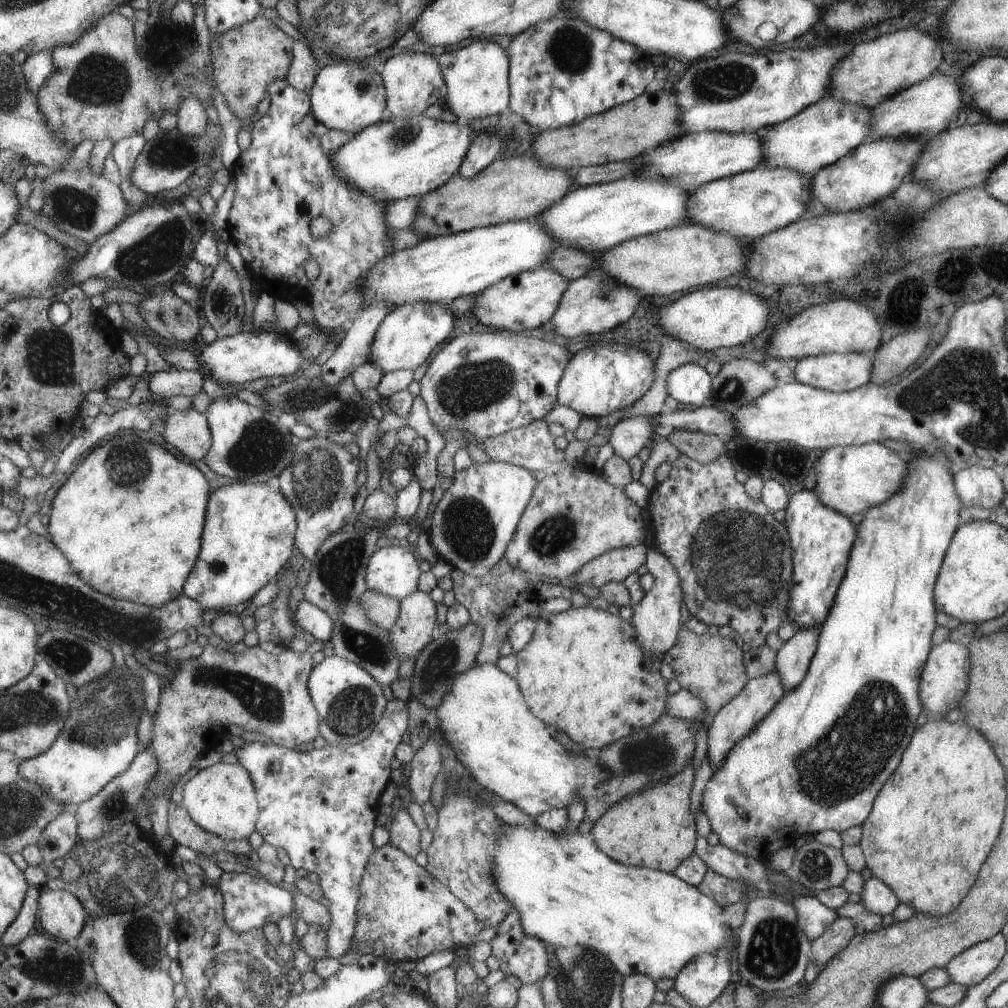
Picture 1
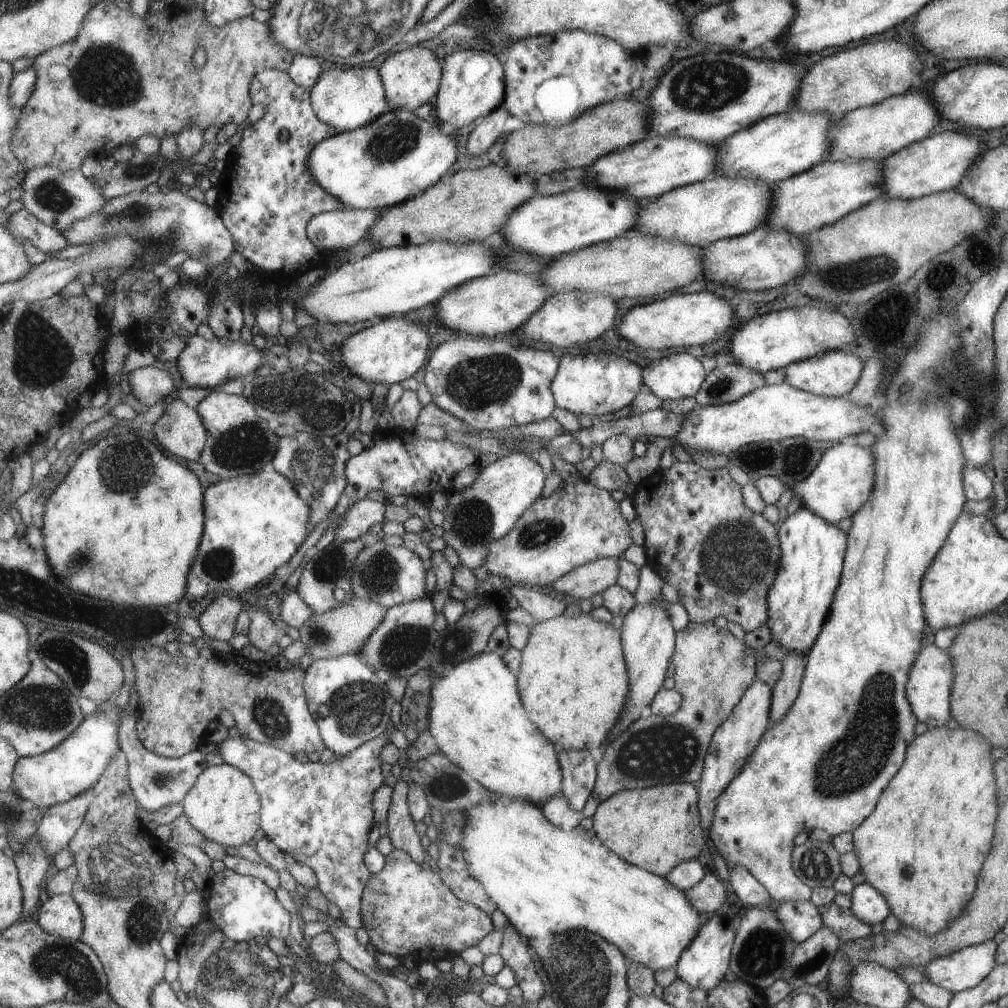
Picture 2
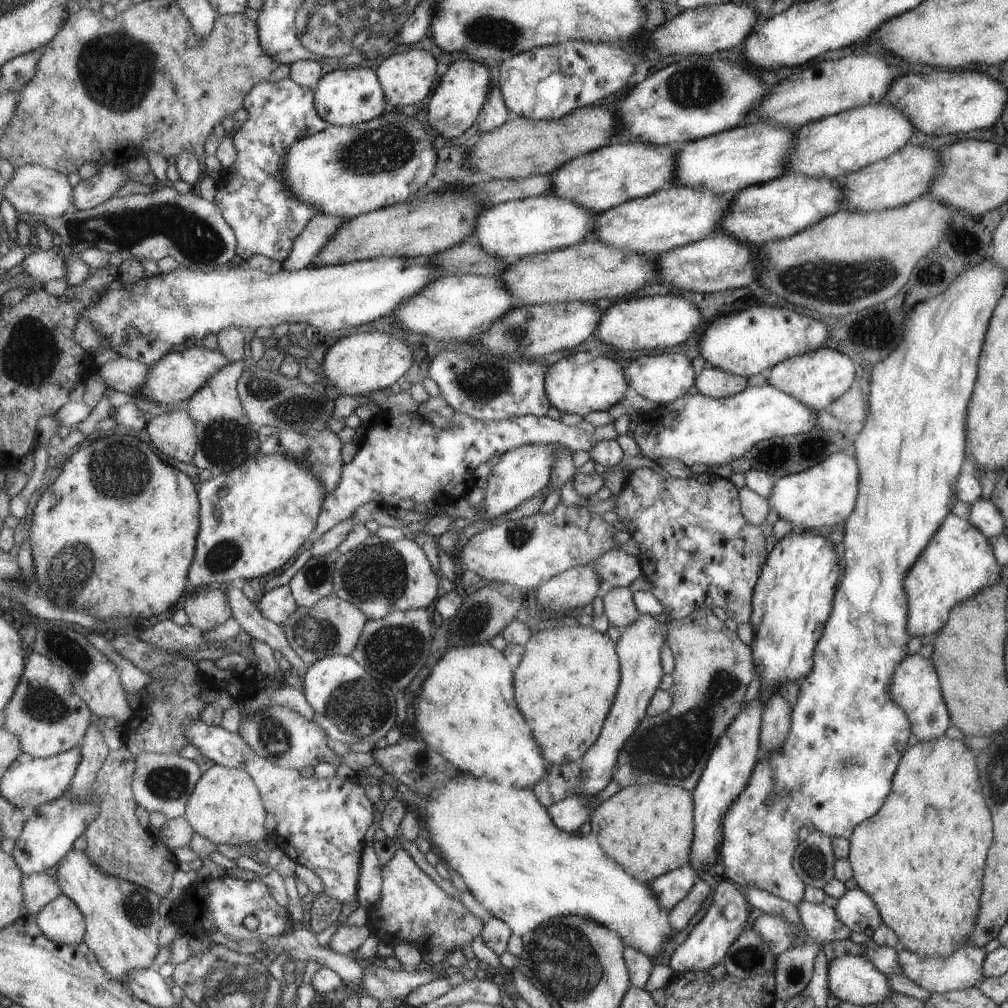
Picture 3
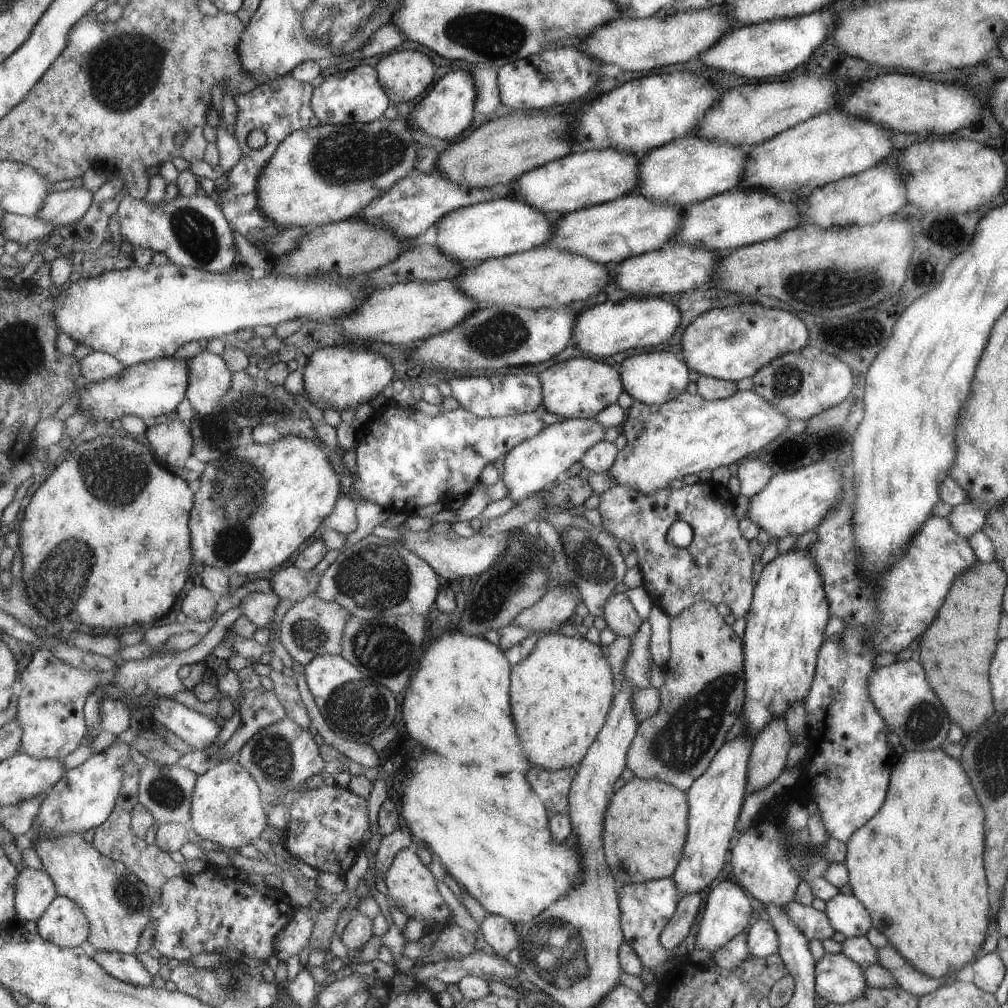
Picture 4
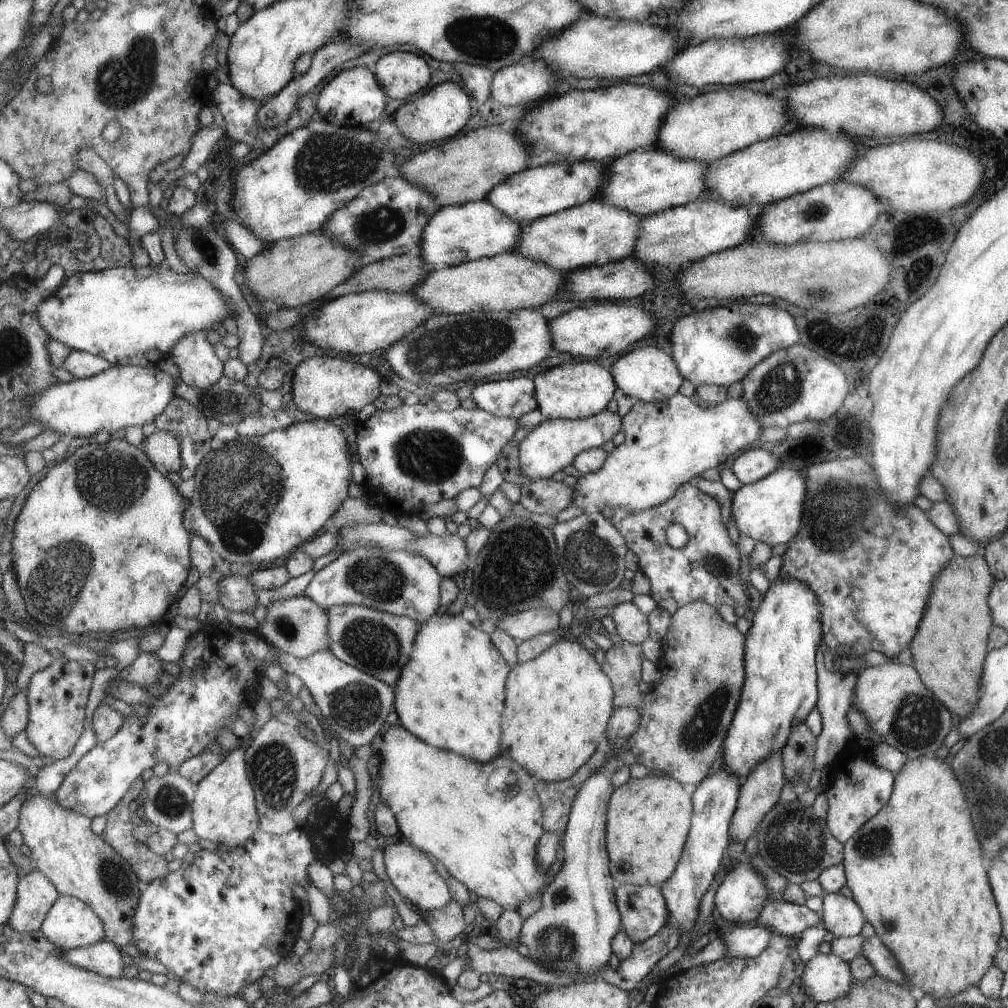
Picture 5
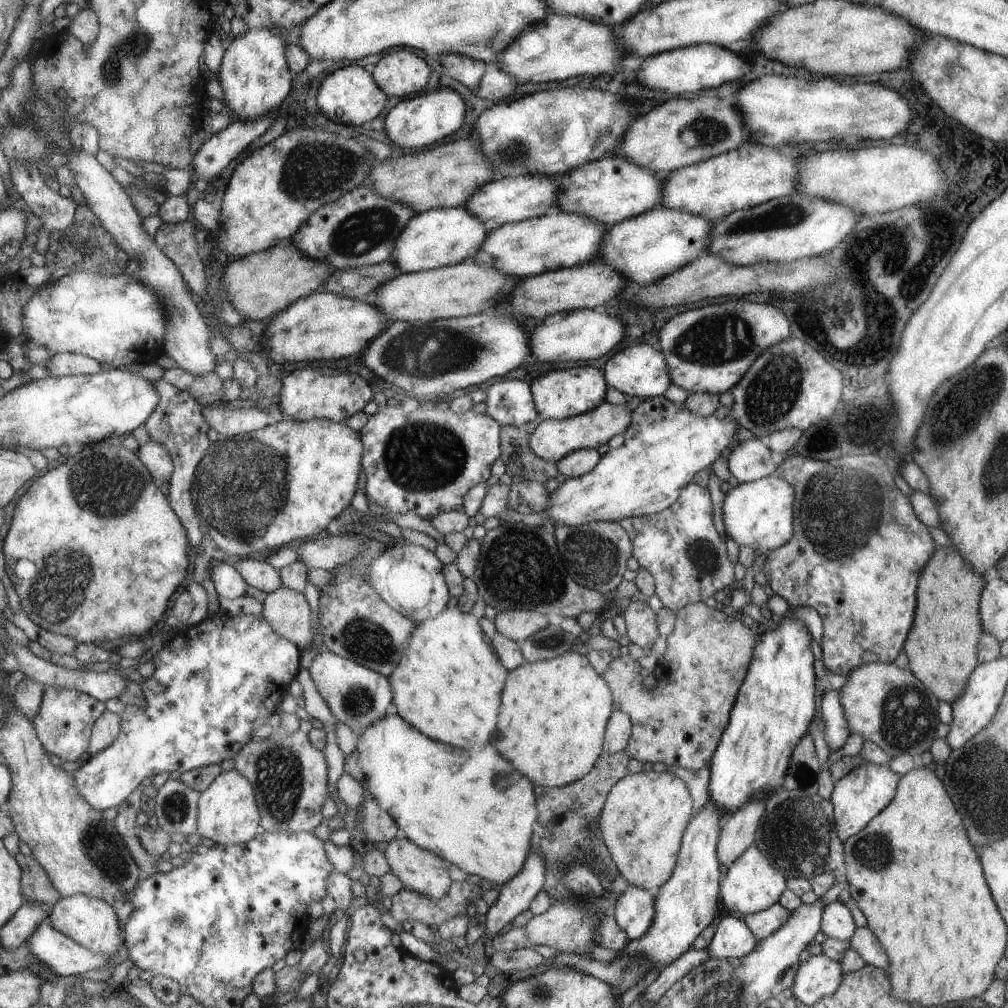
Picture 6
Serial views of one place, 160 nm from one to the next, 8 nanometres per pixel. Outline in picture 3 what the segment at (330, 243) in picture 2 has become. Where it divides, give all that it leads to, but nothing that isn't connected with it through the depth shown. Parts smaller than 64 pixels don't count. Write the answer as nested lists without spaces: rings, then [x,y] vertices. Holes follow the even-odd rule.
[[[318,213],[295,239],[291,254],[284,260],[285,271],[298,271],[313,264],[316,254],[331,240],[331,237],[347,222],[347,217]]]

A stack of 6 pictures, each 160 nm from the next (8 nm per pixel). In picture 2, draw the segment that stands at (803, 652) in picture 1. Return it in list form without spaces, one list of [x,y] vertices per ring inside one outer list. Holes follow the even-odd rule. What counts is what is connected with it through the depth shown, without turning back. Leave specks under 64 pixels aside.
[[[784,652],[781,658],[781,674],[772,686],[769,725],[774,725],[784,718],[798,693],[806,655]]]

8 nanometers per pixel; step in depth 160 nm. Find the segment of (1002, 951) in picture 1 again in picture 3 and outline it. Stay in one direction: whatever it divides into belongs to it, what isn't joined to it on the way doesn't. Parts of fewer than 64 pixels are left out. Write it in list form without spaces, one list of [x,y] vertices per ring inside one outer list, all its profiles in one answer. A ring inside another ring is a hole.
[[[969,945],[955,951],[953,955],[946,956],[945,959],[939,959],[938,957],[925,958],[910,953],[902,947],[898,947],[896,955],[901,972],[917,986],[923,987],[930,993],[946,993],[947,991],[958,991],[973,987],[973,984],[981,976],[983,977],[983,962],[986,958],[986,954],[981,947],[974,948]]]

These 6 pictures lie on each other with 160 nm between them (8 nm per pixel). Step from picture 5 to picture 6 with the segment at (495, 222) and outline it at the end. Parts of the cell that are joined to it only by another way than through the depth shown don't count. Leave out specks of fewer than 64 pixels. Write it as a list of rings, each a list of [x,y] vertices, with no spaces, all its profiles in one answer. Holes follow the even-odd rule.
[[[466,206],[431,209],[417,213],[412,216],[403,234],[397,239],[389,261],[396,265],[400,273],[414,273],[456,265],[474,258],[474,254],[480,252],[486,236],[490,235],[491,228],[495,229],[467,211]]]

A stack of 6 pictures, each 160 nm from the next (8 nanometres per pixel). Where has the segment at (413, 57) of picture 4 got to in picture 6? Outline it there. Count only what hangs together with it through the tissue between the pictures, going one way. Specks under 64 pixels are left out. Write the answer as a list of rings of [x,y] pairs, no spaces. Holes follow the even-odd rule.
[[[401,49],[384,54],[374,66],[372,75],[389,97],[407,98],[429,84],[431,68],[421,56]]]

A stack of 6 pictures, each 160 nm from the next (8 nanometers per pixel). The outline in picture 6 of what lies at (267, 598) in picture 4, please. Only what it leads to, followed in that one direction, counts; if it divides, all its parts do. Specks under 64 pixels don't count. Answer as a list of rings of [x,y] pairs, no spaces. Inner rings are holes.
[[[226,561],[212,563],[210,576],[219,599],[236,599],[247,592],[248,582],[233,565],[227,564]]]

